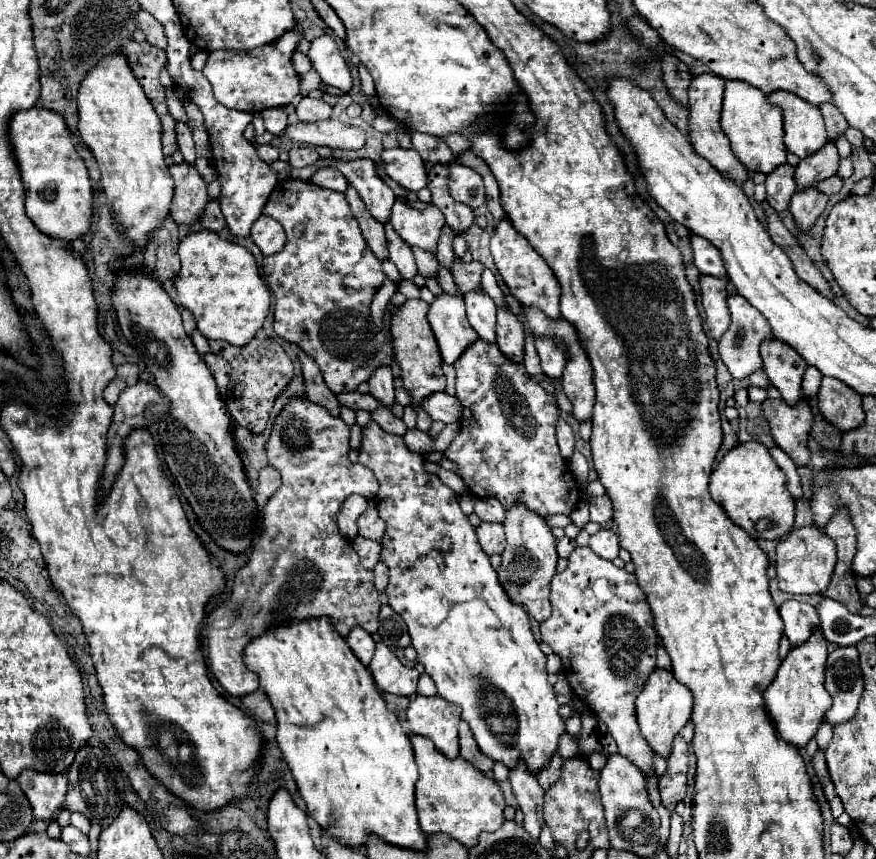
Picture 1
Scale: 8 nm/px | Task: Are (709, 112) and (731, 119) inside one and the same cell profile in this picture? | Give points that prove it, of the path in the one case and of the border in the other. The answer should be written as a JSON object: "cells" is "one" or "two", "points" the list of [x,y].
{"cells":"two","points":[[727,80],[723,96],[721,126],[724,133],[730,138],[734,155],[744,164],[744,167],[747,167],[748,171]]}

